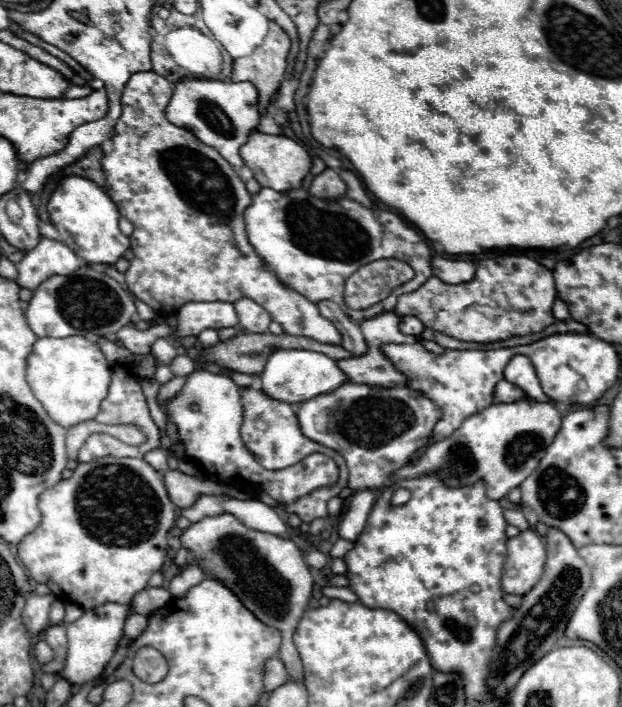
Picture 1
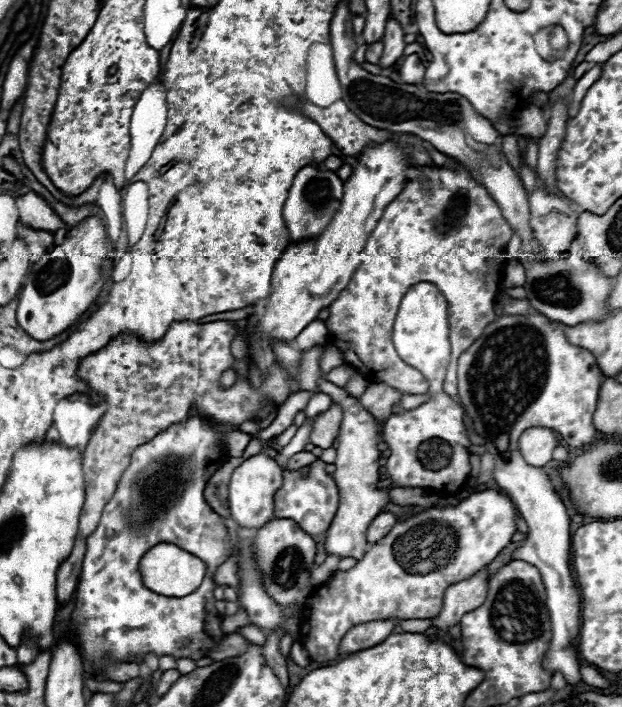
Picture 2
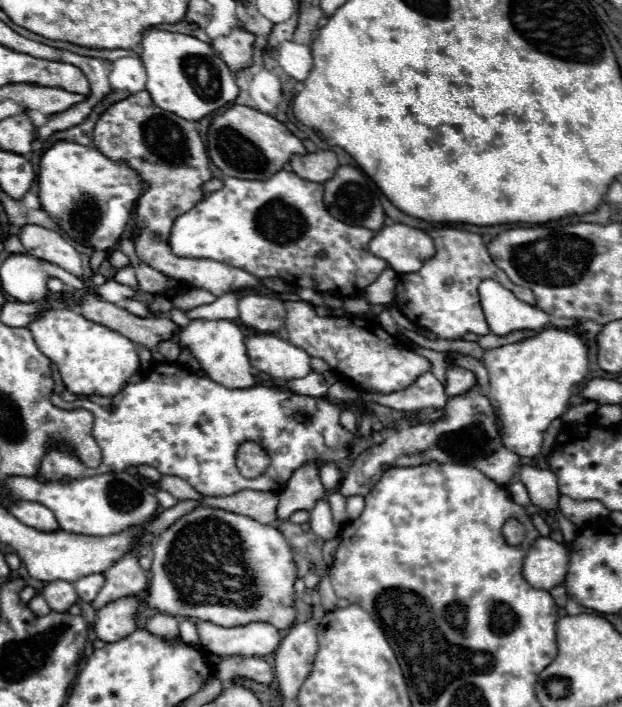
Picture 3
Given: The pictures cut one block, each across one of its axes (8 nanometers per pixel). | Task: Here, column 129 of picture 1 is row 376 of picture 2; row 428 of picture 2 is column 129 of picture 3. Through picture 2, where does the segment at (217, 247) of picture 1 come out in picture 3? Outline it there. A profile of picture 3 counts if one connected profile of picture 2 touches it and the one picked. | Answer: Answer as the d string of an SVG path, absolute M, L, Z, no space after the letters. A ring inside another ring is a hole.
M142 90L130 94L120 102L114 102L98 118L94 128L94 144L110 160L124 160L130 168L136 168L142 180L148 184L146 192L140 196L136 206L136 226L142 232L134 240L134 246L142 262L150 264L152 268L160 270L170 278L176 278L184 286L204 288L214 296L260 284L260 280L248 274L246 270L216 260L178 258L172 256L168 248L168 232L172 228L172 220L180 216L180 212L186 212L204 198L202 184L212 178L212 172L208 168L210 160L206 156L206 148L200 140L194 122L156 108L148 92Z

